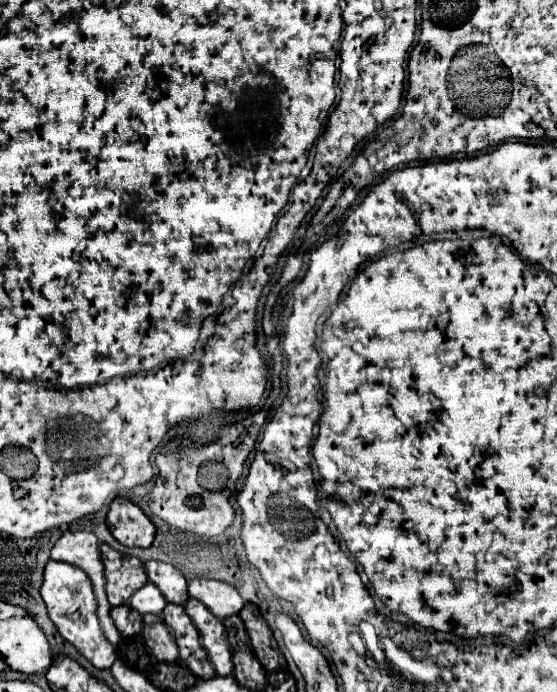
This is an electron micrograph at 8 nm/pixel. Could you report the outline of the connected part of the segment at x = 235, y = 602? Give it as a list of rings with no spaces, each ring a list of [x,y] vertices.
[[[192,580],[188,584],[188,592],[192,598],[204,602],[208,610],[220,620],[238,614],[244,606],[244,600],[236,592],[234,586],[220,580]]]

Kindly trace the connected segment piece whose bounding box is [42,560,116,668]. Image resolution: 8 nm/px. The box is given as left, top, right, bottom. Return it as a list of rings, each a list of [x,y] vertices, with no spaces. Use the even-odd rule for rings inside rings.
[[[48,560],[44,570],[42,598],[48,606],[50,620],[56,624],[58,632],[76,646],[76,650],[88,658],[96,668],[110,668],[116,660],[116,648],[106,640],[100,622],[96,618],[96,598],[92,592],[92,582],[84,570],[58,560]]]

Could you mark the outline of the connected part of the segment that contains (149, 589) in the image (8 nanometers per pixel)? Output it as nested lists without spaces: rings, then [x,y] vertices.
[[[148,582],[146,586],[142,586],[130,598],[130,606],[134,610],[138,610],[140,614],[160,614],[166,604],[168,604],[166,598],[162,596],[162,592],[152,582]]]

